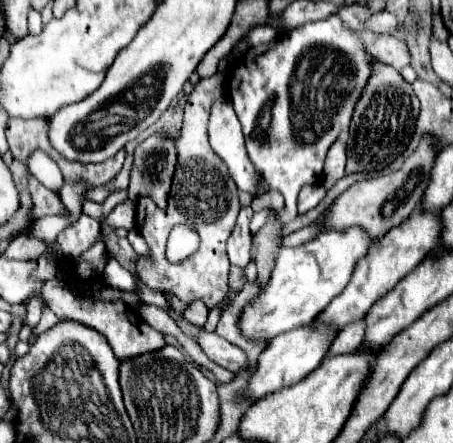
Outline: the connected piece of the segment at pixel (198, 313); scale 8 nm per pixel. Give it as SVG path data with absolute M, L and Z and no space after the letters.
M200 299L192 301L192 303L186 307L184 317L186 317L192 325L204 325L204 323L206 323L206 317L208 317L208 307L206 307L206 303L200 301Z

